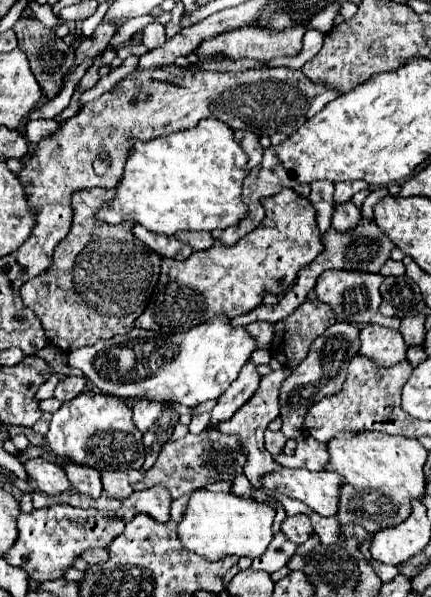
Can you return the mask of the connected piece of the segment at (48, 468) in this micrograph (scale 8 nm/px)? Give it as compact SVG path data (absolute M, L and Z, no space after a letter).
M31 458L25 462L25 470L27 470L27 476L37 484L37 490L43 494L49 494L49 496L61 494L69 488L67 474L53 460Z

